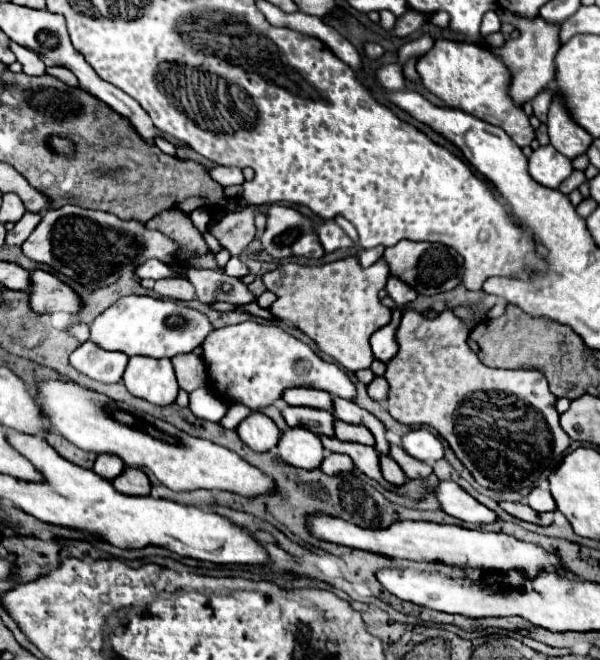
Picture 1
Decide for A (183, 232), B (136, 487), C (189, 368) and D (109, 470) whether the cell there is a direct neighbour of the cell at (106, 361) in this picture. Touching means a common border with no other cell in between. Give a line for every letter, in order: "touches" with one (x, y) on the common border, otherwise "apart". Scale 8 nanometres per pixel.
A: apart
B: apart
C: apart
D: apart

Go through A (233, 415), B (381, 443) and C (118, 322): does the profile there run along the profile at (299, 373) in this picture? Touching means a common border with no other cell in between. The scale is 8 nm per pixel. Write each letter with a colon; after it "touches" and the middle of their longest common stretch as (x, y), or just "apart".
A: touches (242, 404)
B: touches (344, 398)
C: touches (207, 338)

